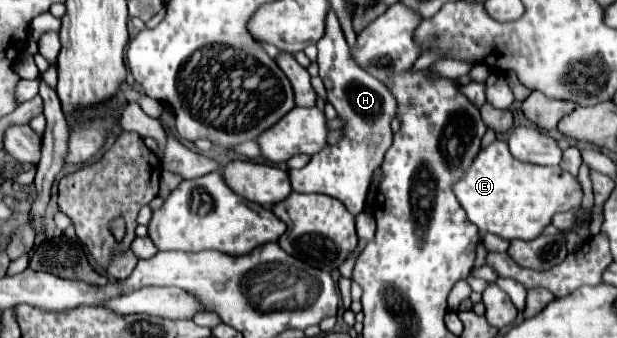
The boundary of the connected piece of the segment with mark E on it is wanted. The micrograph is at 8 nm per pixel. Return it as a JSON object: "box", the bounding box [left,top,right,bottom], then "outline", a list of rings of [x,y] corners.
{"box":[454,139,584,241],"outline":[[[502,139],[478,153],[468,173],[454,185],[454,193],[480,233],[494,233],[506,241],[540,237],[556,213],[578,209],[584,197],[578,177],[560,167],[522,163],[512,157],[508,143]]]}

